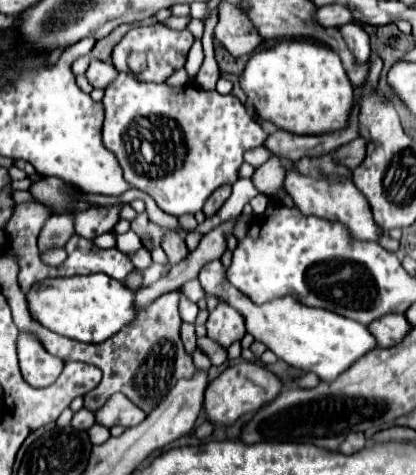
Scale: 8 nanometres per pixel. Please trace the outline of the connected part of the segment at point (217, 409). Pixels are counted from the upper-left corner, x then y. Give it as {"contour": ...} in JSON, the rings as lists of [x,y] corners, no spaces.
{"contour":[[[240,361],[238,365],[228,367],[214,381],[210,381],[210,385],[206,387],[206,393],[204,393],[204,413],[210,423],[234,425],[242,415],[254,413],[264,403],[270,403],[280,391],[282,391],[282,383],[274,373],[270,373],[260,363]]]}

